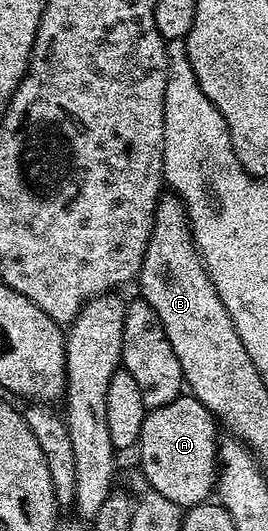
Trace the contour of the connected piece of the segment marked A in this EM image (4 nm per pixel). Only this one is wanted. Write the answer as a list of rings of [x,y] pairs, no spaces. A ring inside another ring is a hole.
[[[181,393],[170,405],[151,408],[142,421],[142,433],[138,444],[140,451],[139,474],[162,497],[170,497],[174,505],[187,509],[207,503],[213,498],[218,474],[218,434],[216,435],[217,420],[191,393]]]

